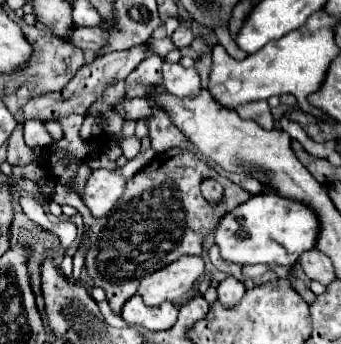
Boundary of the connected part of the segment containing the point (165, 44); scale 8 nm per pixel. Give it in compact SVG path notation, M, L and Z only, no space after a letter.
M151 38L151 42L149 42L149 48L151 48L151 52L159 54L161 58L165 58L165 54L167 54L167 52L175 50L175 44L173 44L169 38L161 38L161 40L155 40L155 38Z

